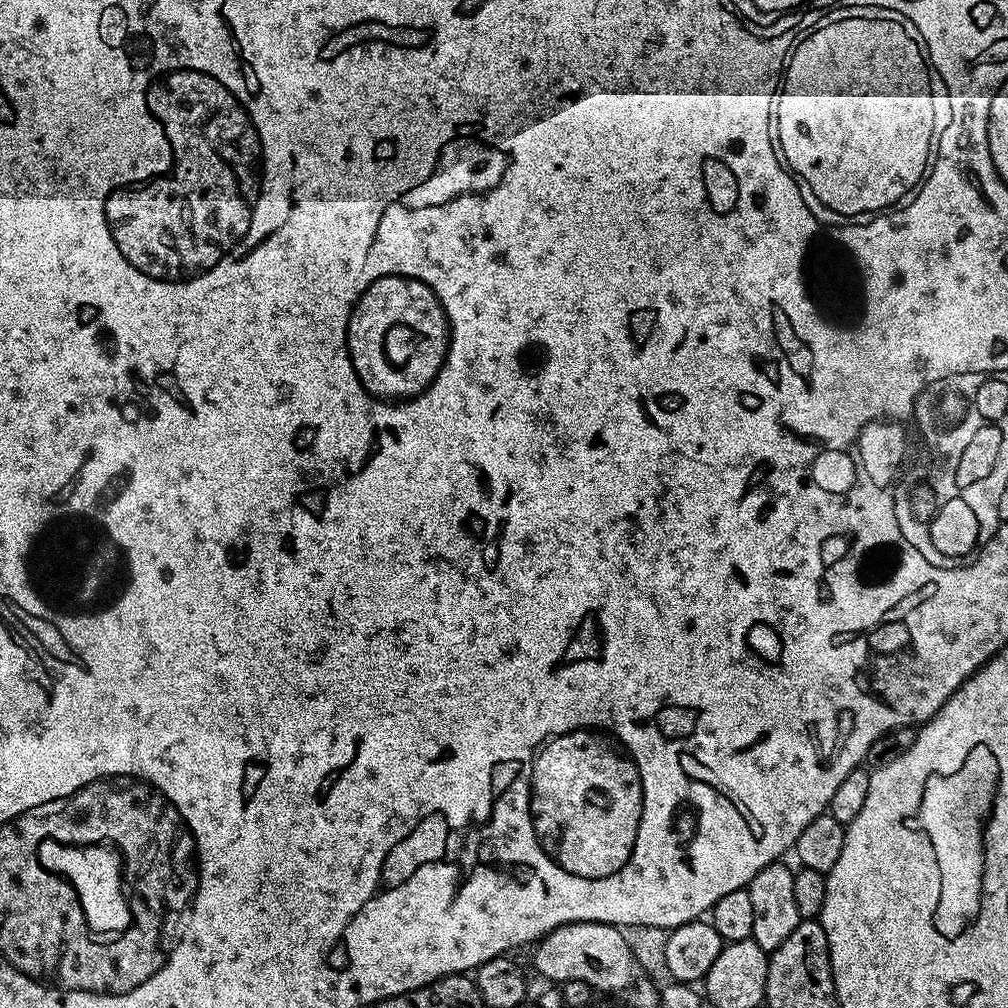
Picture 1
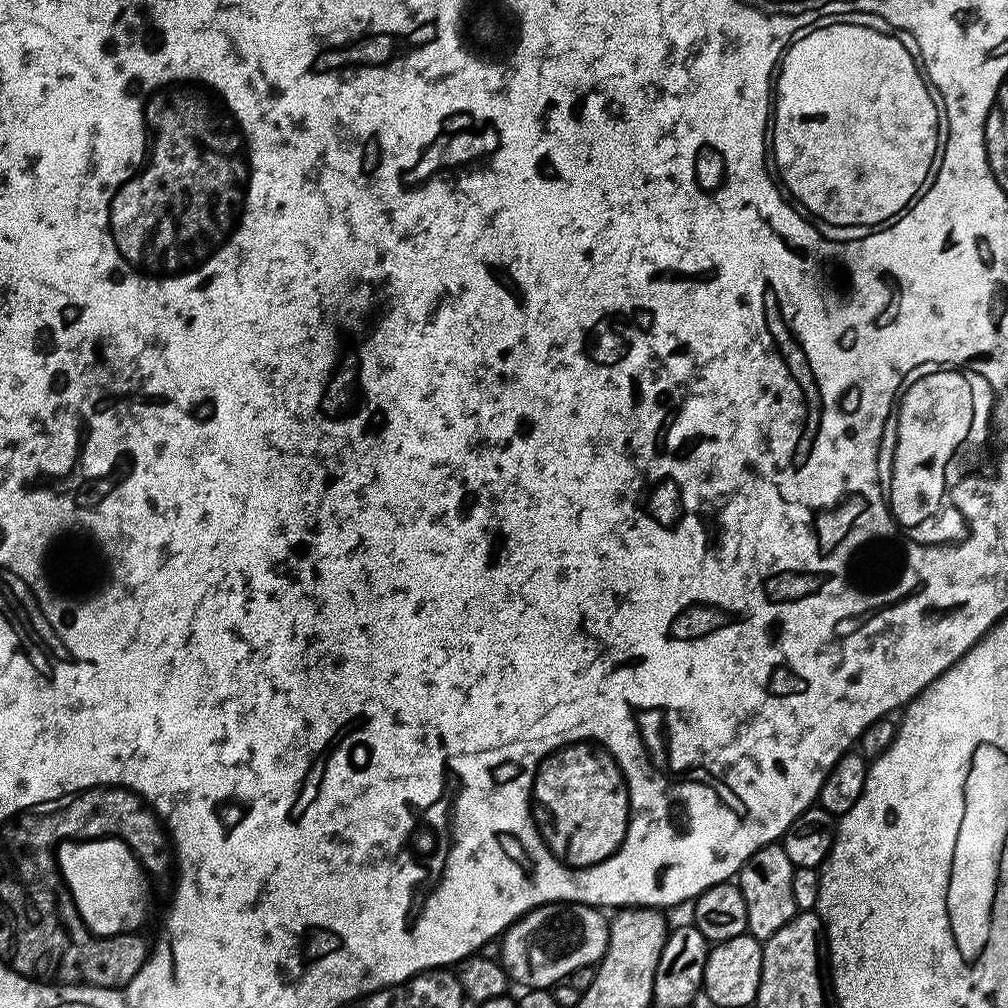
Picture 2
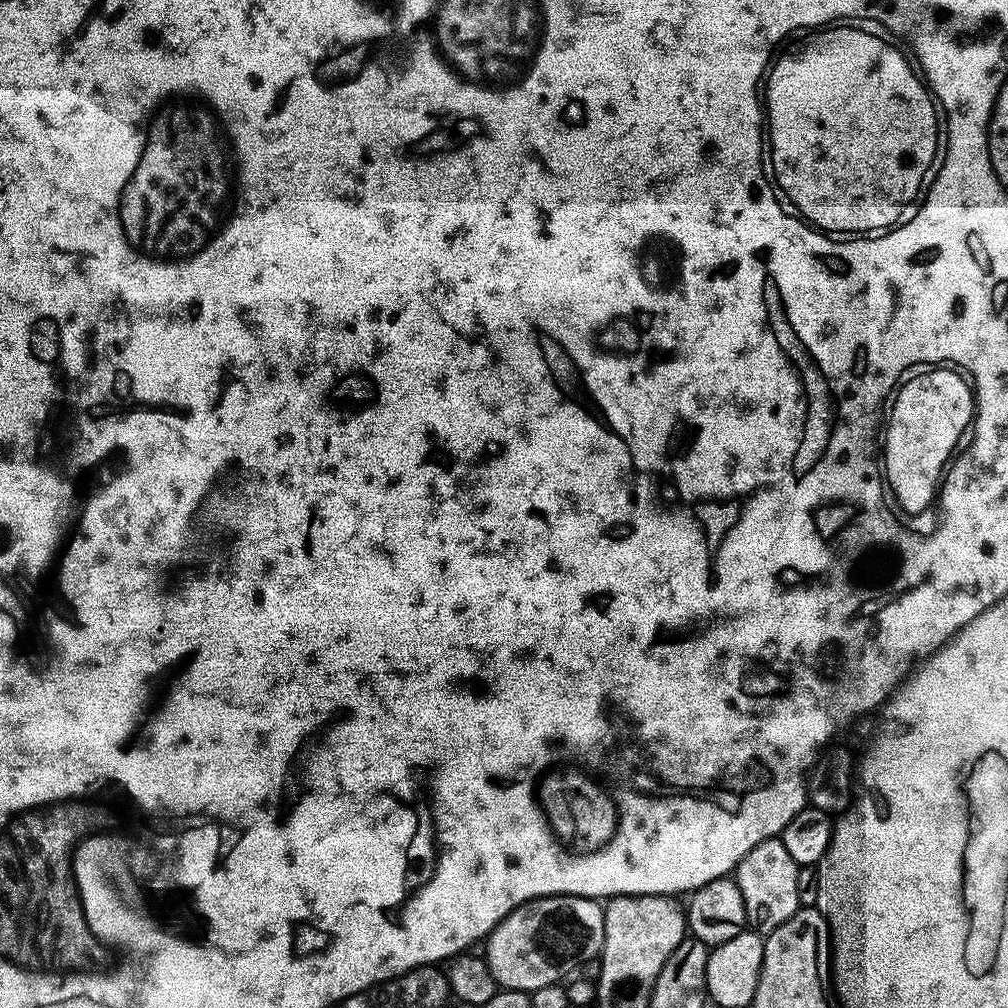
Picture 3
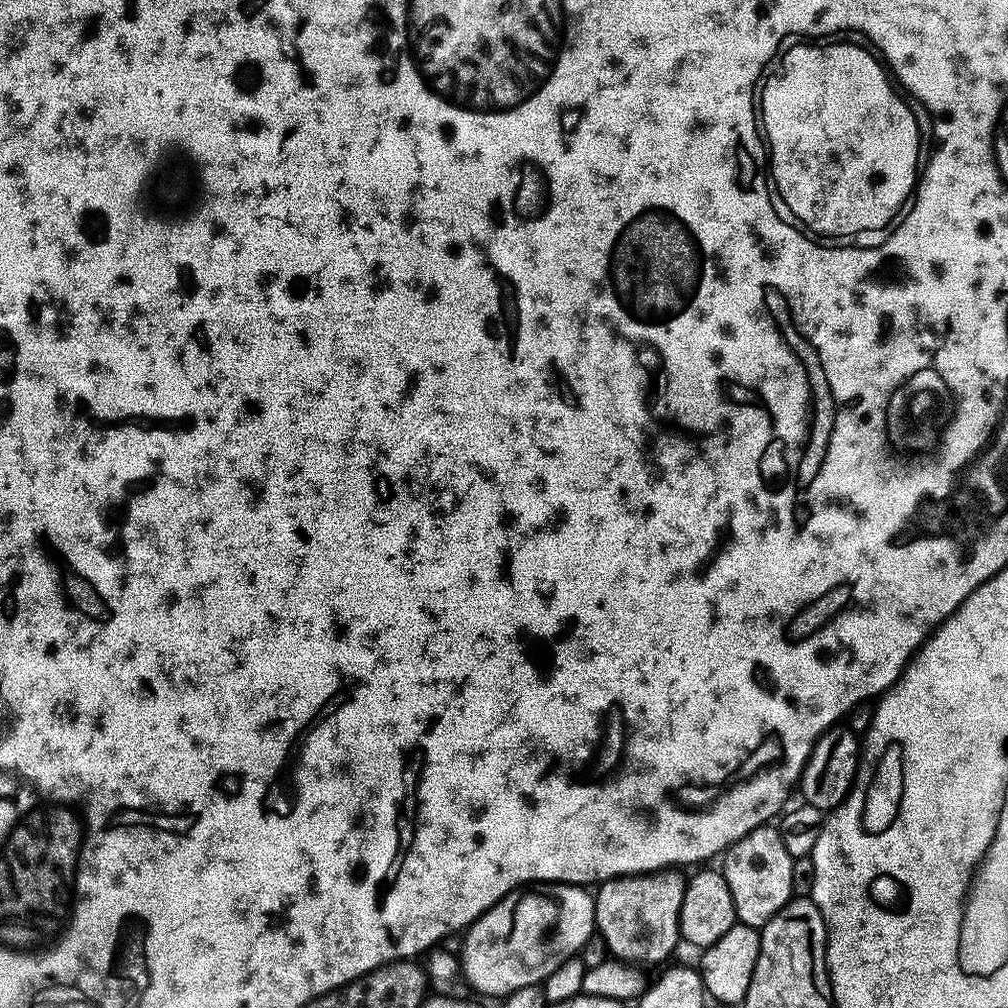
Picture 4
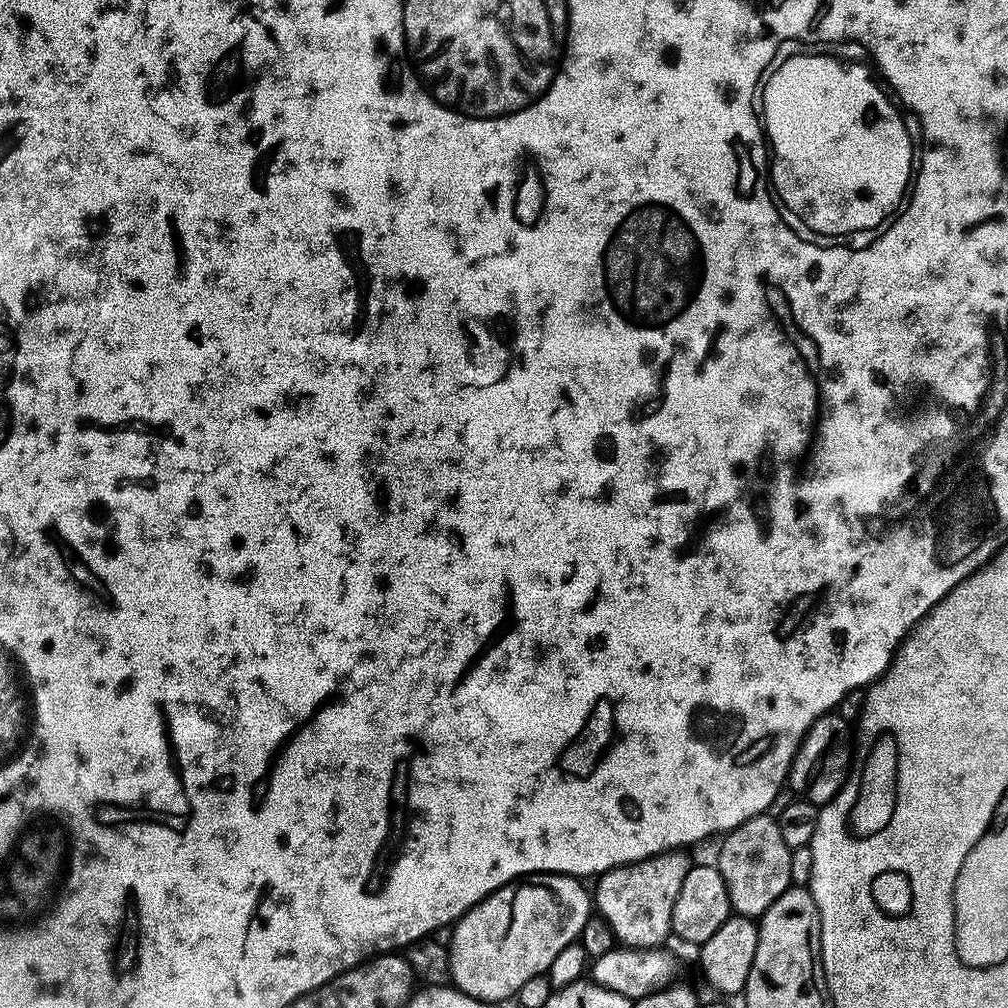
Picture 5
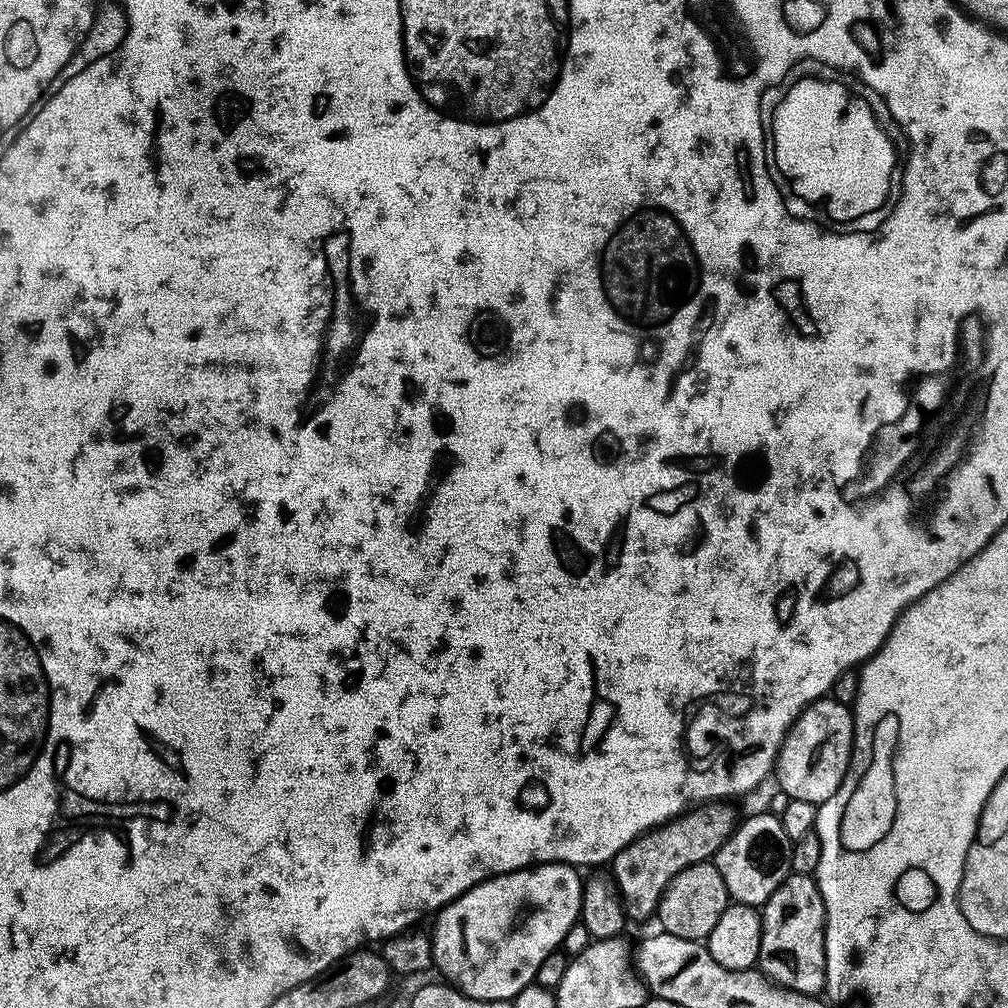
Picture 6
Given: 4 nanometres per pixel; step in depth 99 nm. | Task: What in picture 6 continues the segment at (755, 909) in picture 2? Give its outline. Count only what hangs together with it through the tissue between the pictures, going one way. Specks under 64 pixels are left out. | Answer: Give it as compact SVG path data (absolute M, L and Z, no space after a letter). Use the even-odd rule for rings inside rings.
M760 812L749 820L741 819L728 841L716 851L714 863L722 882L726 882L729 897L738 904L763 906L792 872L790 854L793 841L786 838L779 815Z

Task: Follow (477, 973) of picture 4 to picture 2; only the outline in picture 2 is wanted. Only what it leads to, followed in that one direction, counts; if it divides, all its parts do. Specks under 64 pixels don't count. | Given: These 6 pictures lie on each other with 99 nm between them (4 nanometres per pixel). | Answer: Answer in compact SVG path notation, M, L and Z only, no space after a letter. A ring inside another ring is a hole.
M543 904L539 910L534 912L528 912L527 915L523 916L520 920L516 920L515 923L509 926L508 931L504 933L502 939L499 941L500 944L500 953L498 953L498 959L501 964L504 965L504 968L507 970L509 977L513 981L516 980L523 986L525 989L529 988L547 988L551 989L552 984L559 982L567 981L568 977L575 974L576 970L581 969L582 967L590 967L592 965L599 965L601 958L606 954L608 949L608 925L610 923L609 917L605 915L603 911L599 908L592 908L589 904Z

